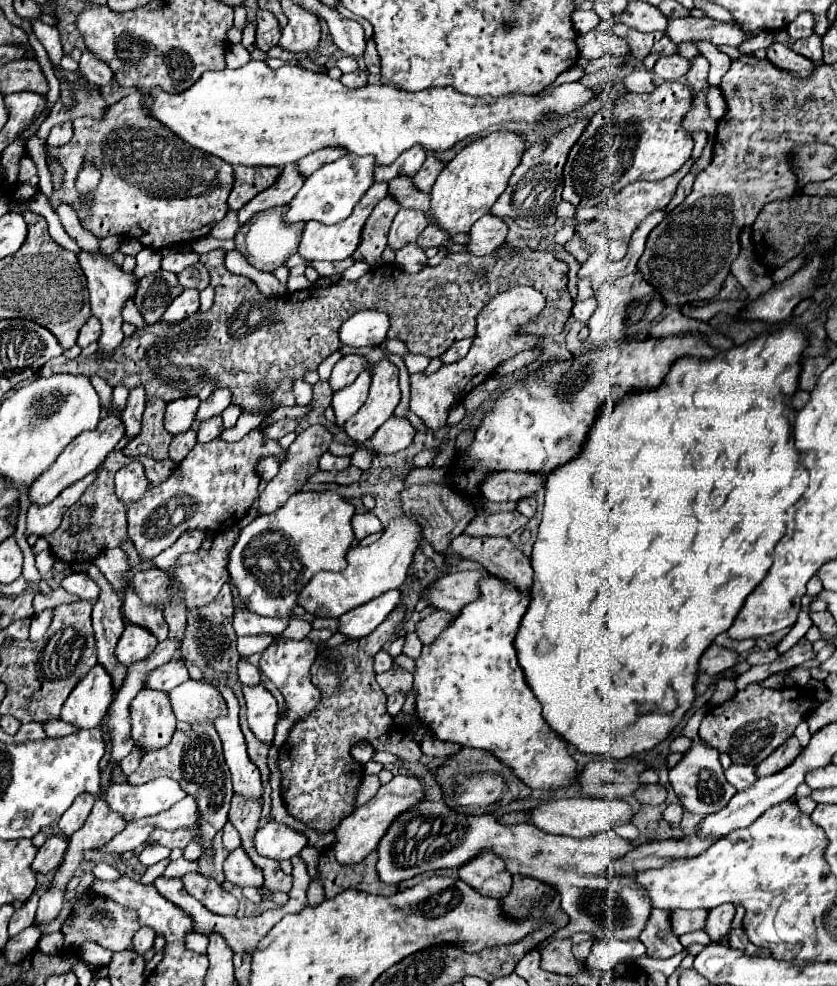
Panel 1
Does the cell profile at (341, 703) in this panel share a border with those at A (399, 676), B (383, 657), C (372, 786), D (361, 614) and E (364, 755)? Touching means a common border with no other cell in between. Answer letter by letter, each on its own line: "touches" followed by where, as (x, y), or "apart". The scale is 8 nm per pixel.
A: touches (380, 686)
B: touches (373, 661)
C: touches (358, 789)
D: touches (374, 629)
E: touches (353, 746)

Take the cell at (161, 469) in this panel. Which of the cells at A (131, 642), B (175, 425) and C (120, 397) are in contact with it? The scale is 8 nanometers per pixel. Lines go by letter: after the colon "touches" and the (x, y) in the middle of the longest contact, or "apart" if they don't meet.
A: apart
B: apart
C: apart

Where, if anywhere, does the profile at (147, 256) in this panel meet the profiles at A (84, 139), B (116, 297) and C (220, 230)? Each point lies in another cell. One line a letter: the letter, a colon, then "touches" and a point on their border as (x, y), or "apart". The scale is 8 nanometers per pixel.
A: touches (152, 248)
B: touches (133, 279)
C: apart

